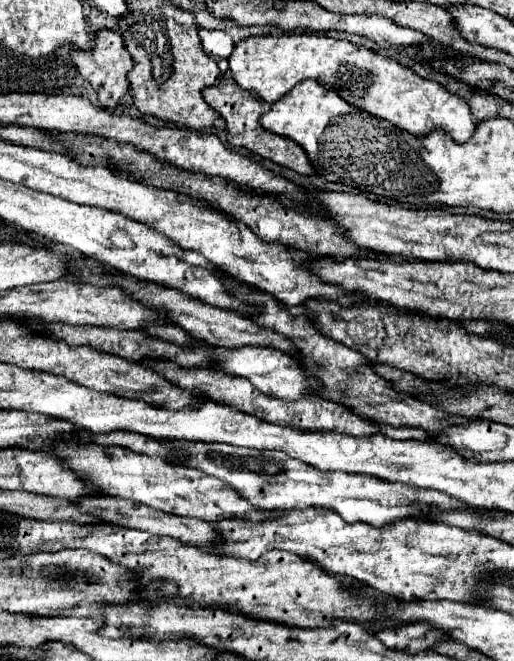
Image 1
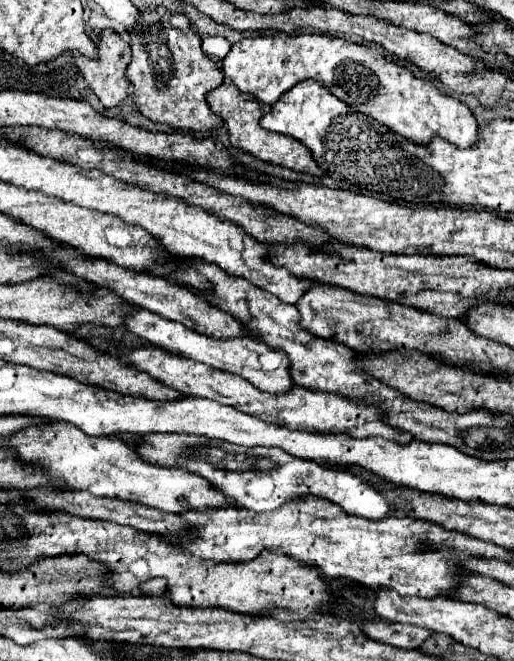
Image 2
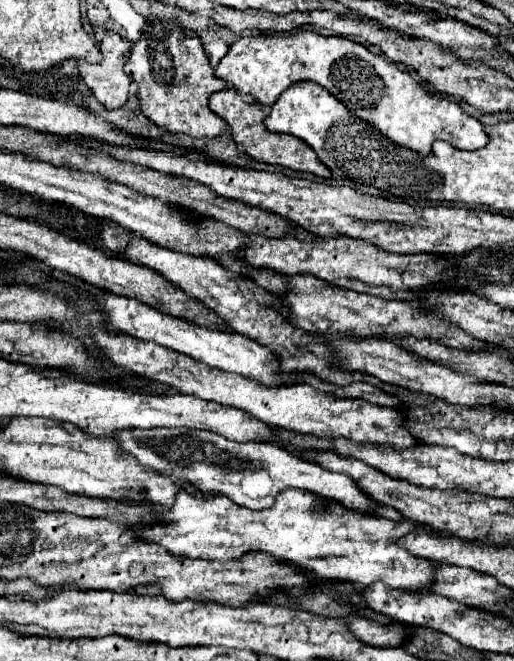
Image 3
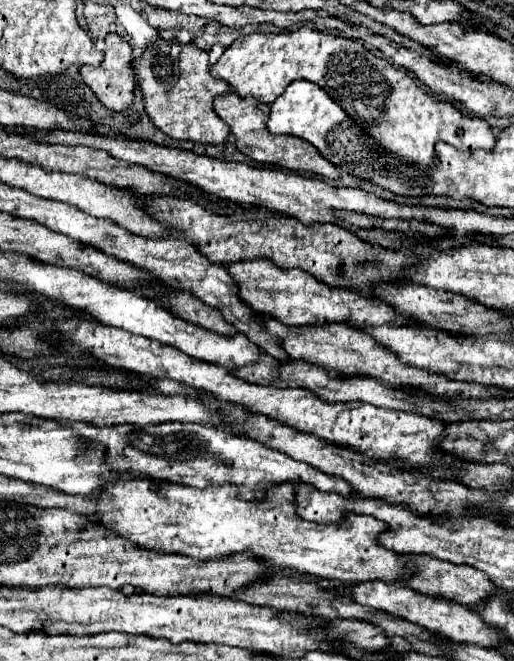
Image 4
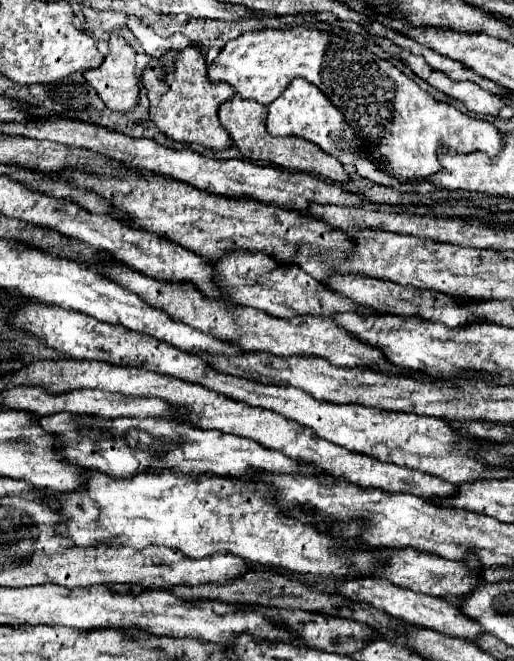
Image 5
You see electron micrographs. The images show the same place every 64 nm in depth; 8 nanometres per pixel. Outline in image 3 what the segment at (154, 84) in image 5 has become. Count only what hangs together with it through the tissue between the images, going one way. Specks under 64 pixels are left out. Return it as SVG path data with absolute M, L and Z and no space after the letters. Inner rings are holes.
M148 18L148 28L140 40L132 44L132 54L124 70L130 72L138 84L142 114L156 126L172 134L190 134L194 138L214 138L222 134L226 122L208 108L208 98L216 90L224 90L226 82L214 74L198 36L186 36L184 30L164 28L164 22Z

